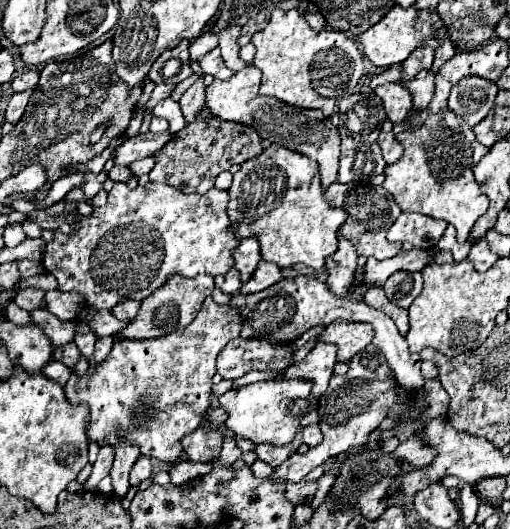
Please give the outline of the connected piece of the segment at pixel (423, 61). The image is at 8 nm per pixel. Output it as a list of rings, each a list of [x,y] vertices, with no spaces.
[[[416,49],[414,53],[410,53],[410,57],[402,63],[402,67],[404,67],[402,81],[412,79],[420,69],[430,69],[432,59],[434,59],[434,53],[428,53],[428,49]]]

